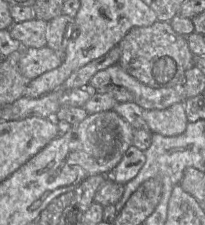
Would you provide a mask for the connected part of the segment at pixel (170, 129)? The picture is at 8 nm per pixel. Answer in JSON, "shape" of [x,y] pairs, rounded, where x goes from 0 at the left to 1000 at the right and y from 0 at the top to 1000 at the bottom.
{"shape":[[[898,449],[854,458],[790,489],[702,489],[698,524],[717,569],[741,591],[795,604],[878,600],[902,582],[922,547],[898,480]]]}

